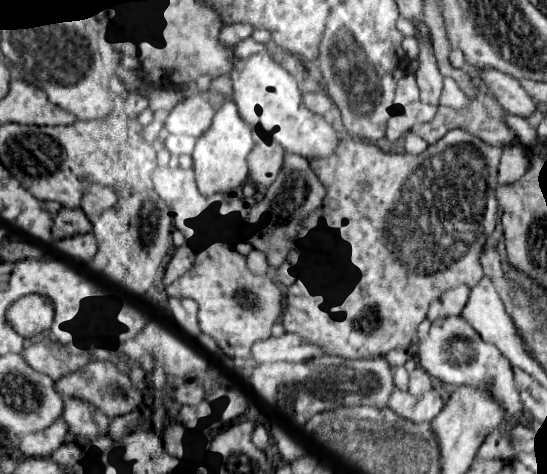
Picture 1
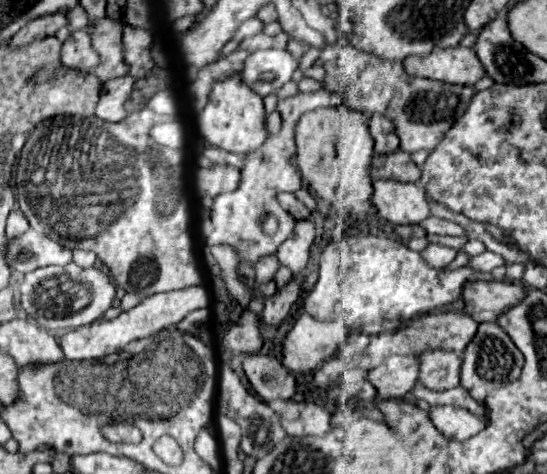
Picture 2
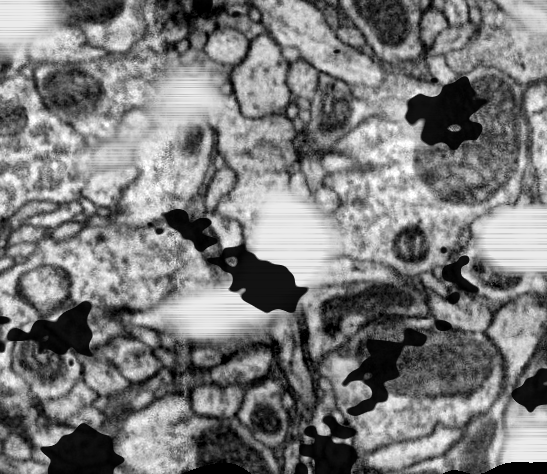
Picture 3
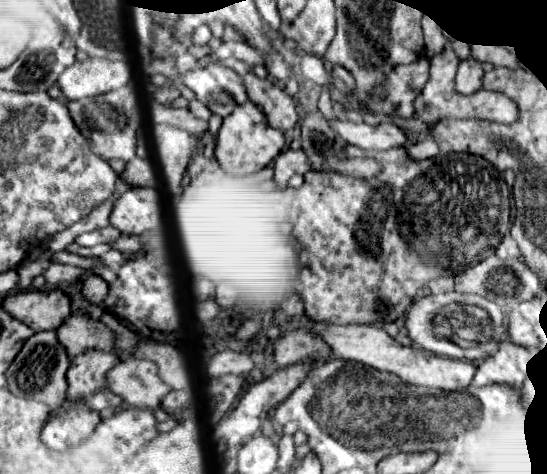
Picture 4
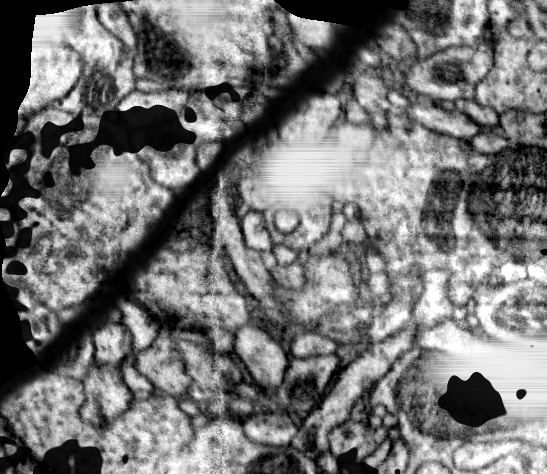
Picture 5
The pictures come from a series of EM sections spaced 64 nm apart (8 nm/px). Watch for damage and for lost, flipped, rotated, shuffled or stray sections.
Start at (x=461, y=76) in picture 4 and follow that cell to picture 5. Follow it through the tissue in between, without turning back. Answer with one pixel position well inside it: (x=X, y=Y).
(x=540, y=57)

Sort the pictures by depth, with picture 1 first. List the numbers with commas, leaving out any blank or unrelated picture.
1, 3, 2, 4, 5

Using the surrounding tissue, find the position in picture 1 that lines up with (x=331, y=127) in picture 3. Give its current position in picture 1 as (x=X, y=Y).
(x=288, y=206)

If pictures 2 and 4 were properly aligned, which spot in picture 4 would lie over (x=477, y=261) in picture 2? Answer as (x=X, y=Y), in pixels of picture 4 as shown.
(x=61, y=271)

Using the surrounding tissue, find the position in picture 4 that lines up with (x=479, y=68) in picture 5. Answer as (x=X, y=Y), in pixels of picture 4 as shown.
(x=412, y=82)

